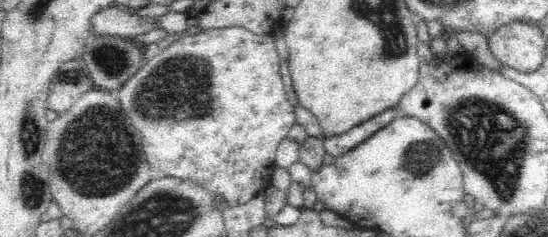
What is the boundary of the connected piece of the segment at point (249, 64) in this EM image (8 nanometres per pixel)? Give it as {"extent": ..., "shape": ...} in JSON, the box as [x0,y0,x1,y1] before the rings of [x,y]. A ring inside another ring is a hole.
{"extent":[116,27,296,206],"shape":[[[225,27],[223,29],[206,29],[197,34],[181,33],[171,38],[168,47],[143,63],[137,73],[130,77],[116,92],[116,96],[123,107],[123,111],[131,117],[141,135],[143,152],[151,169],[152,179],[161,177],[176,177],[179,180],[189,180],[203,187],[211,196],[225,200],[229,206],[243,206],[257,197],[261,191],[271,186],[271,174],[275,169],[275,159],[278,146],[287,138],[291,127],[296,121],[294,108],[287,99],[287,91],[281,80],[279,70],[280,58],[275,47],[273,34],[253,31],[244,27]],[[173,109],[173,117],[159,117]]]}

